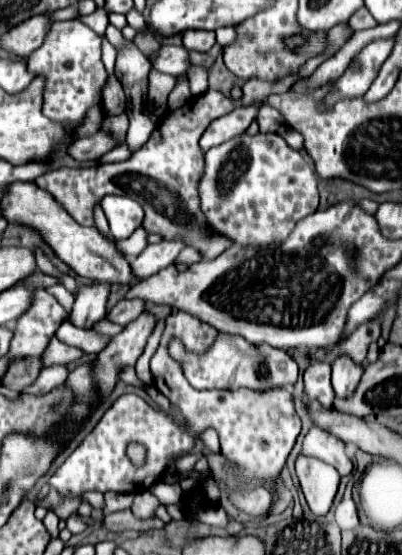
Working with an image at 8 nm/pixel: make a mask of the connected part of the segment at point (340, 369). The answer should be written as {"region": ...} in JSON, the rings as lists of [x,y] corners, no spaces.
{"region":[[[339,355],[333,363],[333,389],[337,397],[347,397],[351,391],[355,391],[361,375],[363,365],[355,363],[349,355]]]}

